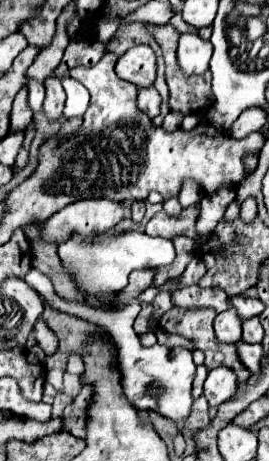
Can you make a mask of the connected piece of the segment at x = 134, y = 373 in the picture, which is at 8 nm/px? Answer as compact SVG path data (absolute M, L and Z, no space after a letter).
M194 256L179 278L169 279L159 287L147 288L140 294L139 298L132 300L132 303L128 304L125 310L117 310L117 312L113 312L113 310L95 310L95 308L89 308L89 306L69 304L69 302L61 300L59 296L55 296L51 282L37 268L31 268L31 272L25 276L25 282L29 286L33 286L41 294L41 298L47 300L53 308L103 326L111 334L111 338L115 340L117 350L119 350L117 362L119 362L119 374L121 374L121 388L123 388L123 394L127 396L127 400L133 406L143 408L143 410L159 410L165 418L171 418L171 420L177 422L177 426L181 426L183 420L189 414L191 400L193 400L191 398L191 382L193 382L193 376L195 376L195 362L191 358L191 352L187 348L181 348L181 346L167 348L167 346L161 346L161 344L145 348L145 346L139 344L139 338L135 334L133 323L141 309L141 303L151 304L164 287L177 290L196 285L205 273L205 264L200 257Z

